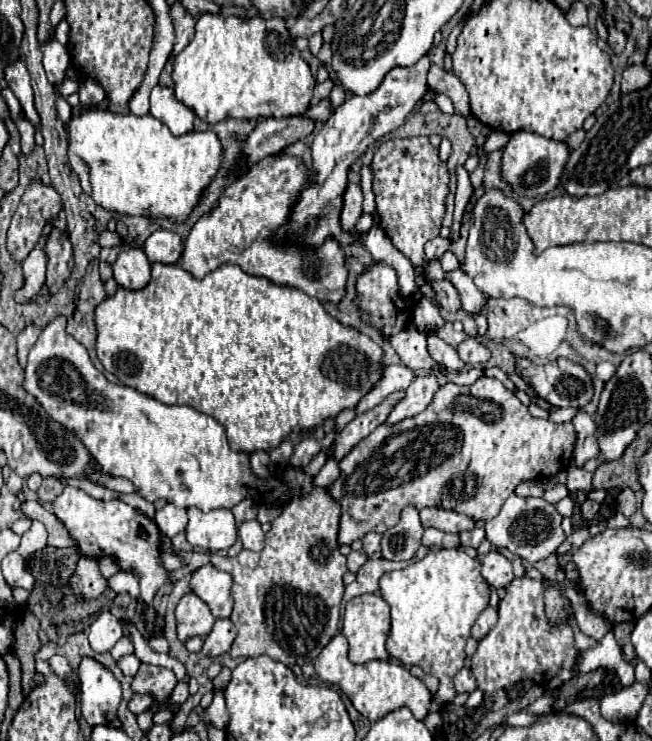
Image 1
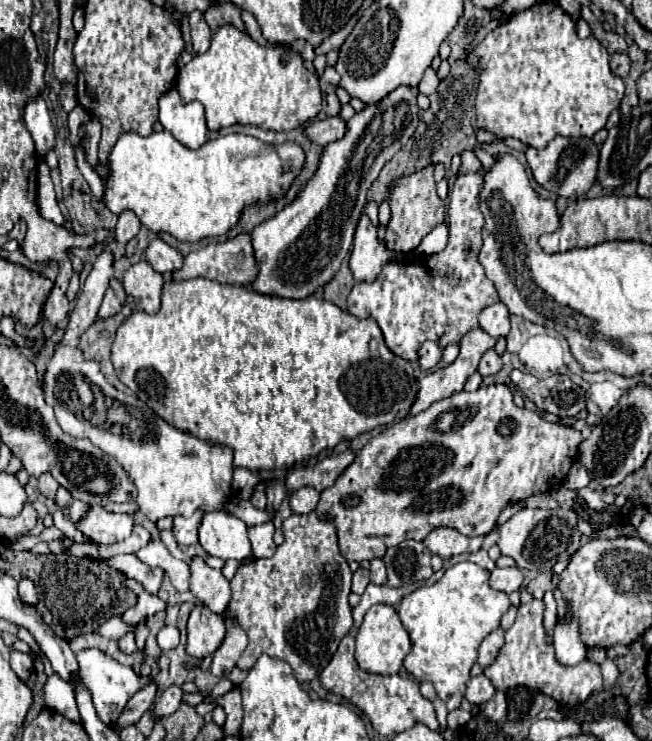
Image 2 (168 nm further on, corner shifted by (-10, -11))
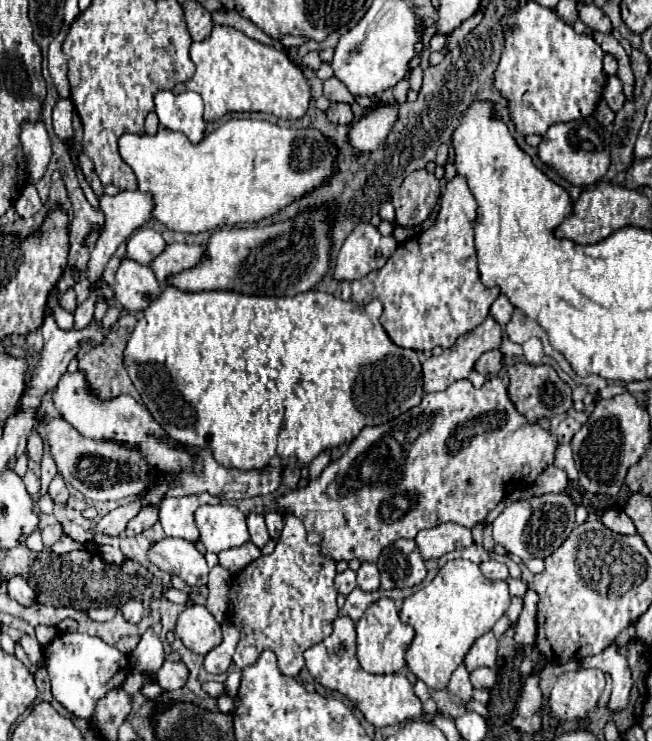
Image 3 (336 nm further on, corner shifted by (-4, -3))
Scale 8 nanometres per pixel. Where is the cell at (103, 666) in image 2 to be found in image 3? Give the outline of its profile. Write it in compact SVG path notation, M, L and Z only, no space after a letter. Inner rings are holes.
M58 634L52 644L44 648L46 668L52 682L52 696L76 718L90 720L92 712L100 698L104 698L112 688L122 688L130 662L116 646L102 642L96 636L88 634Z

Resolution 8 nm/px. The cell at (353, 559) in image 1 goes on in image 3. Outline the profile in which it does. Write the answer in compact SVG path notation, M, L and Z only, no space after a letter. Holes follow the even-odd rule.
M350 568L344 570L342 574L336 576L334 586L336 586L336 590L338 590L340 594L350 594L350 592L356 588L356 572L350 570Z

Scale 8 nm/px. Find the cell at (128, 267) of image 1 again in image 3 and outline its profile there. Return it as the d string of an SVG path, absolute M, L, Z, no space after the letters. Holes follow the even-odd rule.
M124 258L116 272L114 294L128 312L140 312L160 296L160 284L150 266Z

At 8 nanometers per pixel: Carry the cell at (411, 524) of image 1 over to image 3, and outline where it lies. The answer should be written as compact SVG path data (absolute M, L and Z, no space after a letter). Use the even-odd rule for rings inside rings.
M398 538L386 546L378 558L382 590L412 588L426 578L426 566L414 540Z

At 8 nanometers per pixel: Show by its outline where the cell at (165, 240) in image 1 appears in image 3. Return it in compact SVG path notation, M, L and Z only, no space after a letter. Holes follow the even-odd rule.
M142 226L128 240L128 254L126 256L140 262L140 264L150 264L160 252L164 252L164 248L166 248L164 238L158 232L154 232L152 228Z

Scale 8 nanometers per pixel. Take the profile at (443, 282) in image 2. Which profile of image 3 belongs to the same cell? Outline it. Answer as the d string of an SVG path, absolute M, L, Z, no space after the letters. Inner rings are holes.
M456 174L442 192L436 226L400 244L384 268L360 280L344 280L340 284L342 298L354 304L380 300L384 306L380 322L400 348L416 352L432 350L434 346L450 348L458 336L486 320L492 302L500 294L496 288L496 296L492 296L492 290L480 282L480 274L476 276L474 220L476 200L464 176Z

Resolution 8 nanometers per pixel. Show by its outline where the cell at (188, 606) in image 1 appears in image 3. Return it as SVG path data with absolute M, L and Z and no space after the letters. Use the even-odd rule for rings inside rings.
M190 604L180 614L180 620L176 622L174 630L186 648L198 654L208 654L214 646L222 642L220 624L216 618L206 610L206 606Z

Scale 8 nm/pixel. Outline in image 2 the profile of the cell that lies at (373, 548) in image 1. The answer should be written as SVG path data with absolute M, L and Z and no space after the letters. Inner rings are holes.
M380 558L374 560L370 566L370 582L378 584L378 586L386 584L386 568L384 568L384 562Z

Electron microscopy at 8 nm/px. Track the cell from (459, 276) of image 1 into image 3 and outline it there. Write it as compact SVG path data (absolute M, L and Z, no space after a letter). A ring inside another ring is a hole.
M500 294L500 296L494 300L494 304L490 306L490 316L492 316L500 326L506 326L508 320L510 320L510 316L512 316L512 310L514 310L514 306L508 302L508 298L506 298L504 294Z

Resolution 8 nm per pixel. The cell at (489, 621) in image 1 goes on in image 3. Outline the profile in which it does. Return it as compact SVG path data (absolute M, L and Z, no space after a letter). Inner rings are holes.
M486 632L482 634L470 648L470 652L464 658L464 664L468 670L480 668L480 666L488 666L494 668L496 666L496 636L494 632Z

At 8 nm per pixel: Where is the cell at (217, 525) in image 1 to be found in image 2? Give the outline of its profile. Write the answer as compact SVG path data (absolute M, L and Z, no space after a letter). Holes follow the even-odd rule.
M208 512L200 524L200 546L222 560L244 560L252 556L246 524L228 512Z

